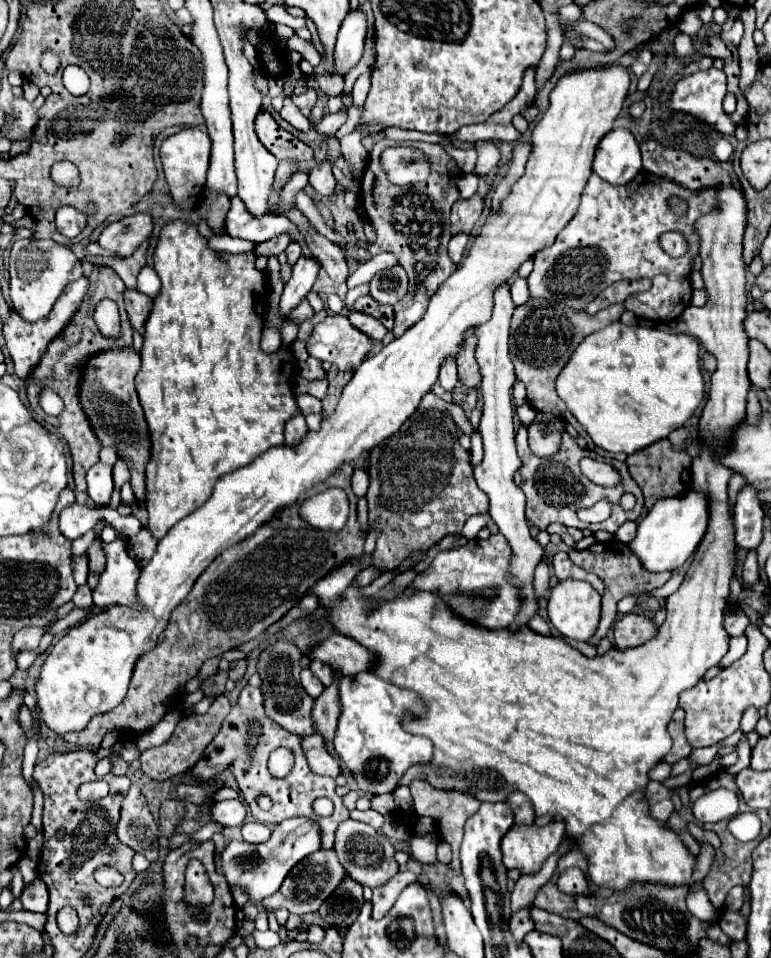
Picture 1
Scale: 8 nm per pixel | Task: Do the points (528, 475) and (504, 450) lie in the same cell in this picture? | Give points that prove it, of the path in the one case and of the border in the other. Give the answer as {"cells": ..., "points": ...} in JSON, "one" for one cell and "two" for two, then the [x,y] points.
{"cells":"two","points":[[515,433],[516,451],[522,460],[522,466],[519,471],[516,471],[513,480],[526,496],[525,514],[530,525]]}

